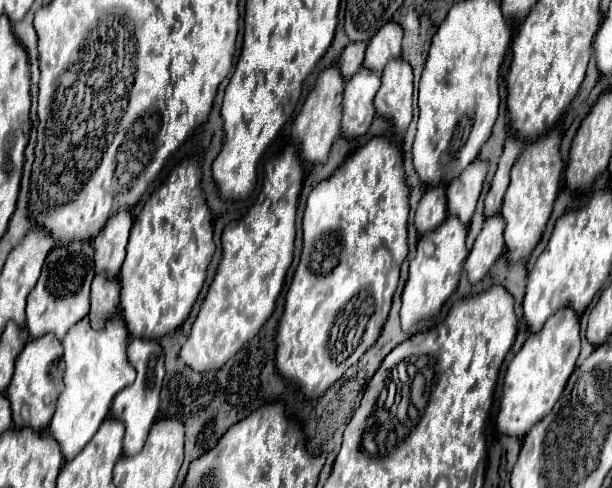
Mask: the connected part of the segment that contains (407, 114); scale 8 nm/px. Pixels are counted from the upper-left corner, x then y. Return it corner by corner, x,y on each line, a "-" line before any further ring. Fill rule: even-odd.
402,57
390,59
382,71
382,87
374,99
376,113
392,119
404,133
412,119
412,67

